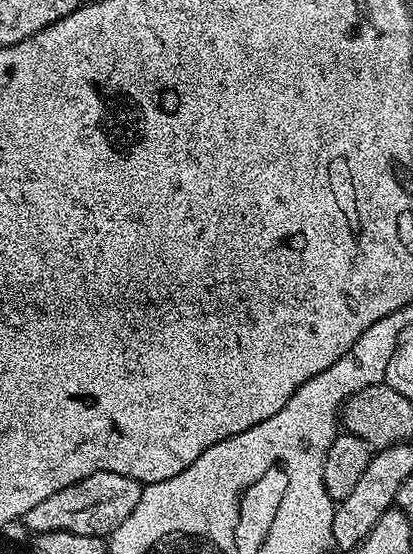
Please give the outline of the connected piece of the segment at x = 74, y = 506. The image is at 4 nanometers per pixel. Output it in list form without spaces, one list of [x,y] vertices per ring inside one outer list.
[[[92,473],[92,477],[76,481],[76,485],[68,485],[68,489],[60,489],[60,493],[52,493],[52,497],[28,509],[24,524],[34,535],[67,531],[106,537],[128,517],[128,513],[132,513],[136,501],[140,501],[142,488],[143,484],[132,477],[120,477],[120,473]]]

